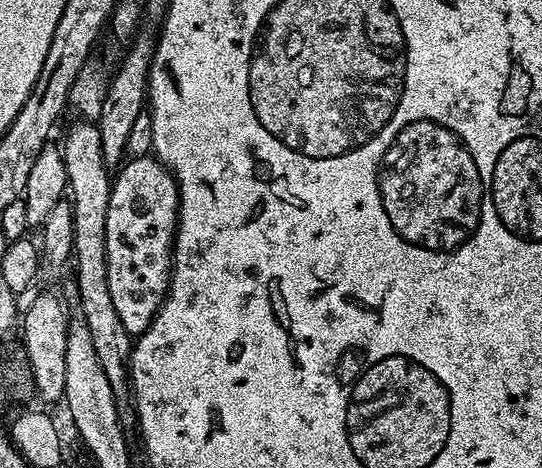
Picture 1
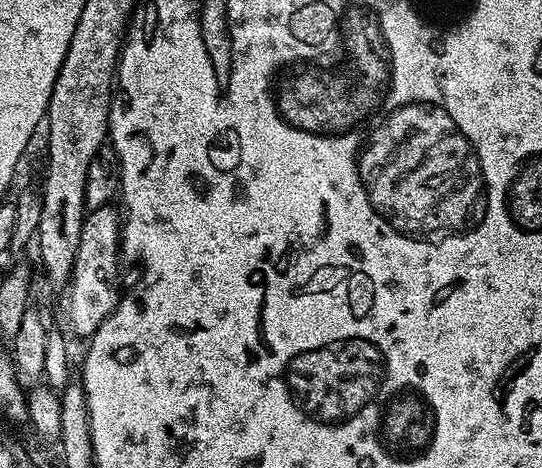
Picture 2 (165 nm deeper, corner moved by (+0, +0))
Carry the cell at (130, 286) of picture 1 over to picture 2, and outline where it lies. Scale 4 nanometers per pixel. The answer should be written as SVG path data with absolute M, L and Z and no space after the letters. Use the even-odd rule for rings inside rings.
M115 207L91 209L84 217L82 239L78 242L78 254L74 258L72 276L68 279L68 305L64 308L64 320L68 323L67 331L76 336L90 338L102 326L102 322L116 308L121 298L121 291L116 290L116 267L122 264L120 255L120 234L122 216Z

